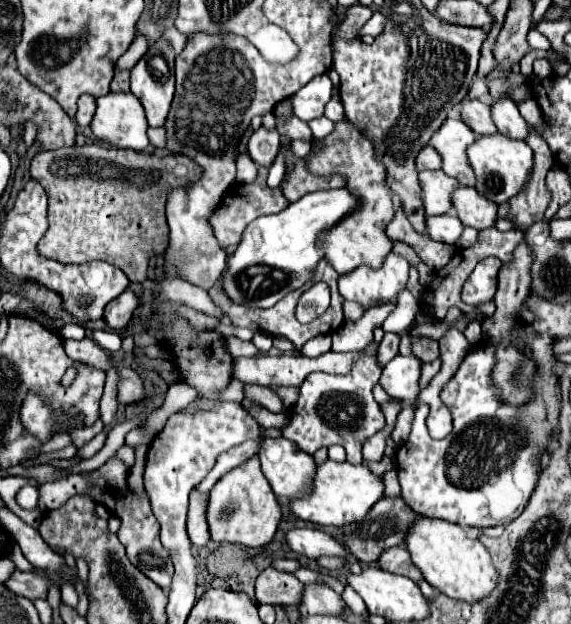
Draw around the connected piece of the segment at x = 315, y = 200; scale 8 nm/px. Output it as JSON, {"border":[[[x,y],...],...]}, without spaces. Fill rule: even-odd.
{"border":[[[341,187],[307,193],[281,213],[255,219],[245,229],[241,245],[229,261],[229,271],[223,275],[223,287],[227,295],[235,303],[267,309],[283,299],[289,291],[303,287],[307,281],[313,279],[319,259],[325,257],[323,249],[317,247],[319,235],[325,233],[329,227],[335,227],[341,219],[345,219],[345,215],[351,215],[359,207],[361,201],[351,191],[347,191],[347,187]],[[273,269],[287,273],[287,279],[273,279]]]}

